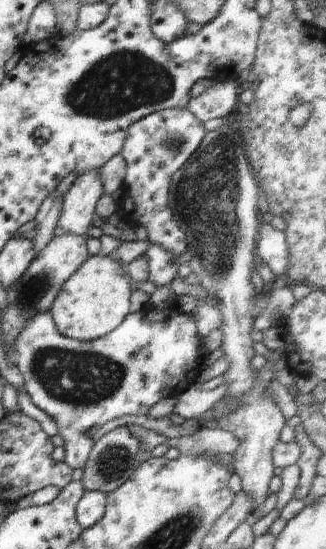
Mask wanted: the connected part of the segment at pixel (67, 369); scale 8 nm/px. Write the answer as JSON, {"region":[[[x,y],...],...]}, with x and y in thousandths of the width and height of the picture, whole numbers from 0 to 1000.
{"region":[[[521,557],[518,572],[503,585],[457,585],[451,572],[460,561],[423,566],[420,570],[396,572],[377,583],[377,588],[356,596],[340,607],[319,610],[316,614],[248,621],[206,612],[187,610],[172,594],[153,566],[132,568],[123,572],[95,570],[89,585],[80,585],[77,596],[58,605],[55,617],[49,619],[52,643],[52,667],[64,683],[71,683],[77,698],[77,712],[89,718],[92,729],[113,740],[126,749],[138,749],[156,763],[166,763],[169,774],[178,778],[178,791],[193,800],[199,832],[196,842],[227,854],[255,854],[264,845],[267,834],[282,820],[285,803],[270,783],[279,778],[304,778],[310,770],[331,769],[340,763],[359,763],[374,756],[454,756],[457,745],[466,743],[469,736],[479,736],[491,727],[546,719],[558,712],[567,712],[580,703],[598,703],[601,692],[613,678],[626,672],[620,665],[623,658],[632,656],[632,648],[613,648],[604,632],[610,632],[610,607],[604,605],[604,592],[592,574],[567,572],[543,559]]]}

